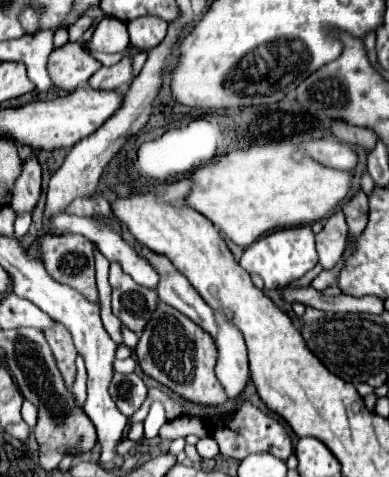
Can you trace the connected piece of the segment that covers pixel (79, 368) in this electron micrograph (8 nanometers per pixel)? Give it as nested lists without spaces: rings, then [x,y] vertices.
[[[78,355],[78,359],[76,359],[76,381],[72,385],[72,393],[76,395],[76,401],[82,405],[84,395],[86,395],[86,365],[84,365],[82,355]]]

